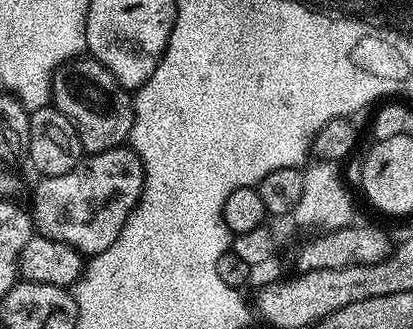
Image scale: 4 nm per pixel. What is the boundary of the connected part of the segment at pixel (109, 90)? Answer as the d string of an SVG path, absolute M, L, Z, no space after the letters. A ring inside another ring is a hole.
M72 58L51 76L51 103L77 129L87 155L96 155L128 142L135 125L135 105L128 88L115 80L113 73L95 59Z

